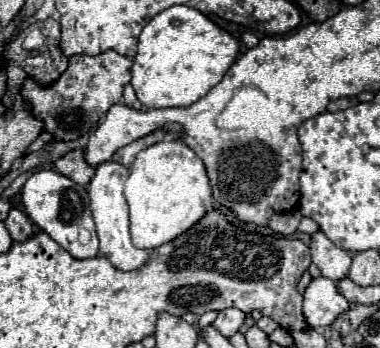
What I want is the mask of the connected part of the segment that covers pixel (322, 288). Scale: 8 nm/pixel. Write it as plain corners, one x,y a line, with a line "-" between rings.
320,276
310,282
304,292
304,316
312,328
326,328
334,318
348,308
348,302
338,294
338,288
332,280

